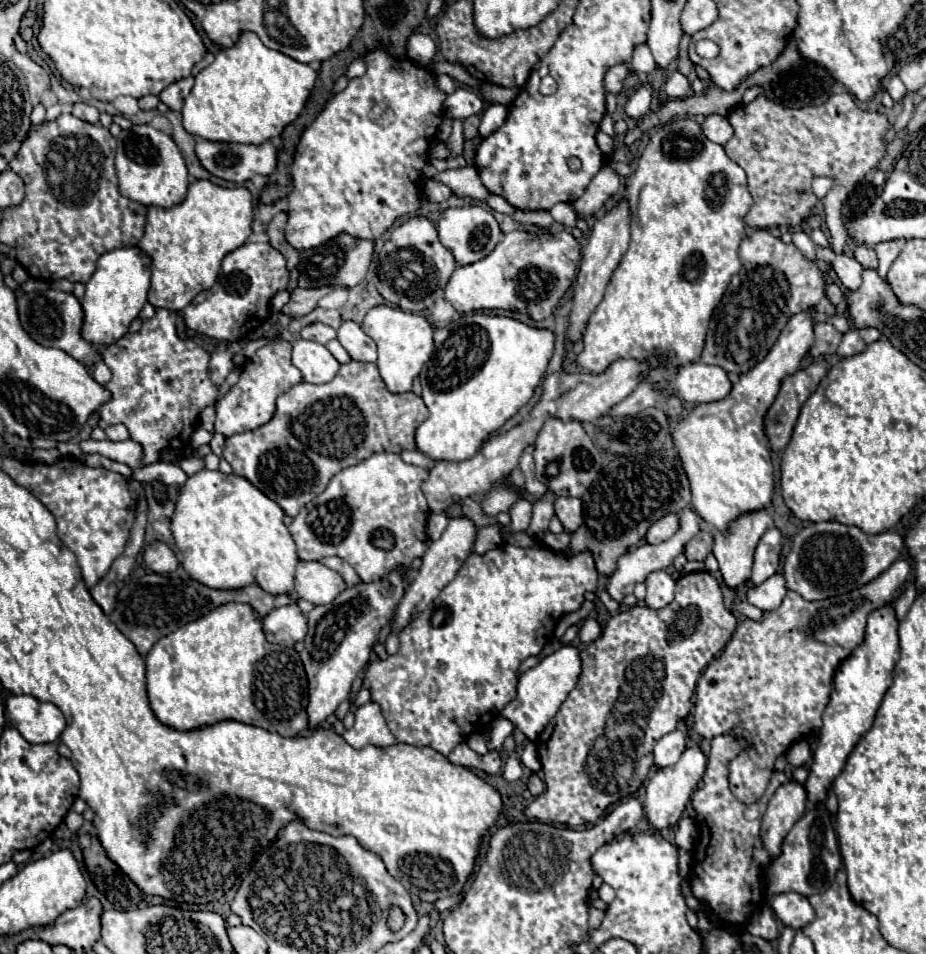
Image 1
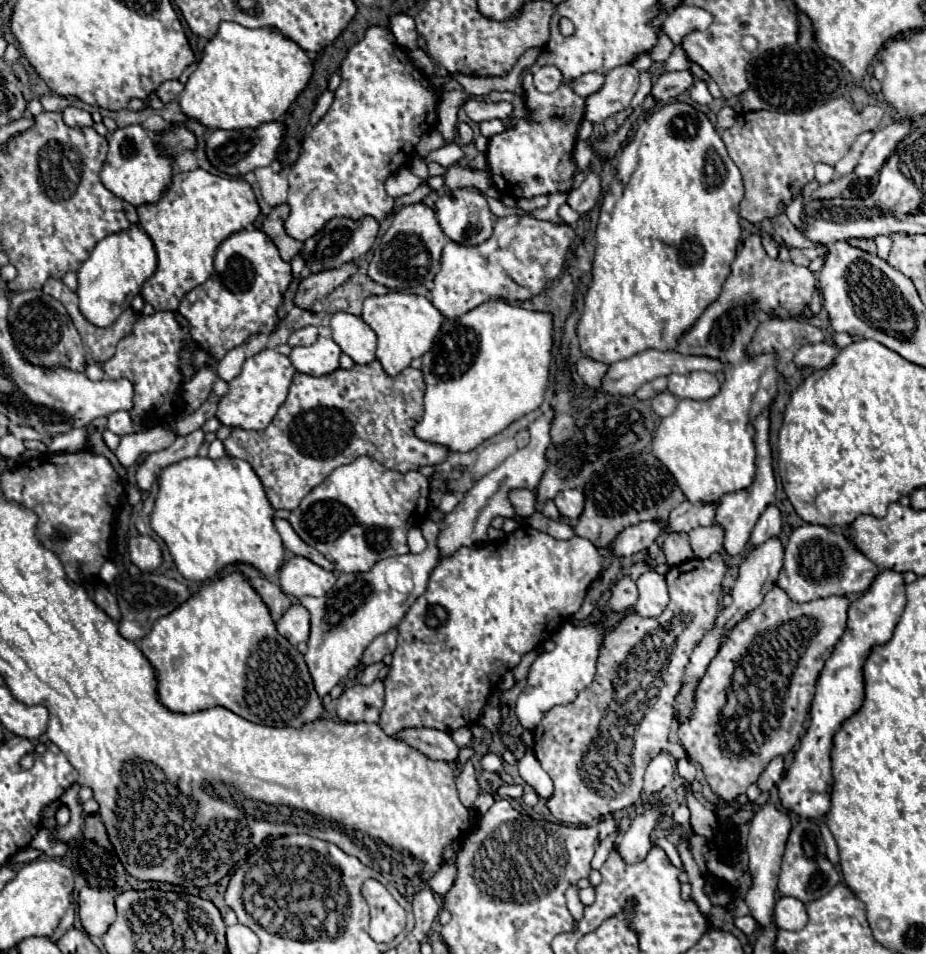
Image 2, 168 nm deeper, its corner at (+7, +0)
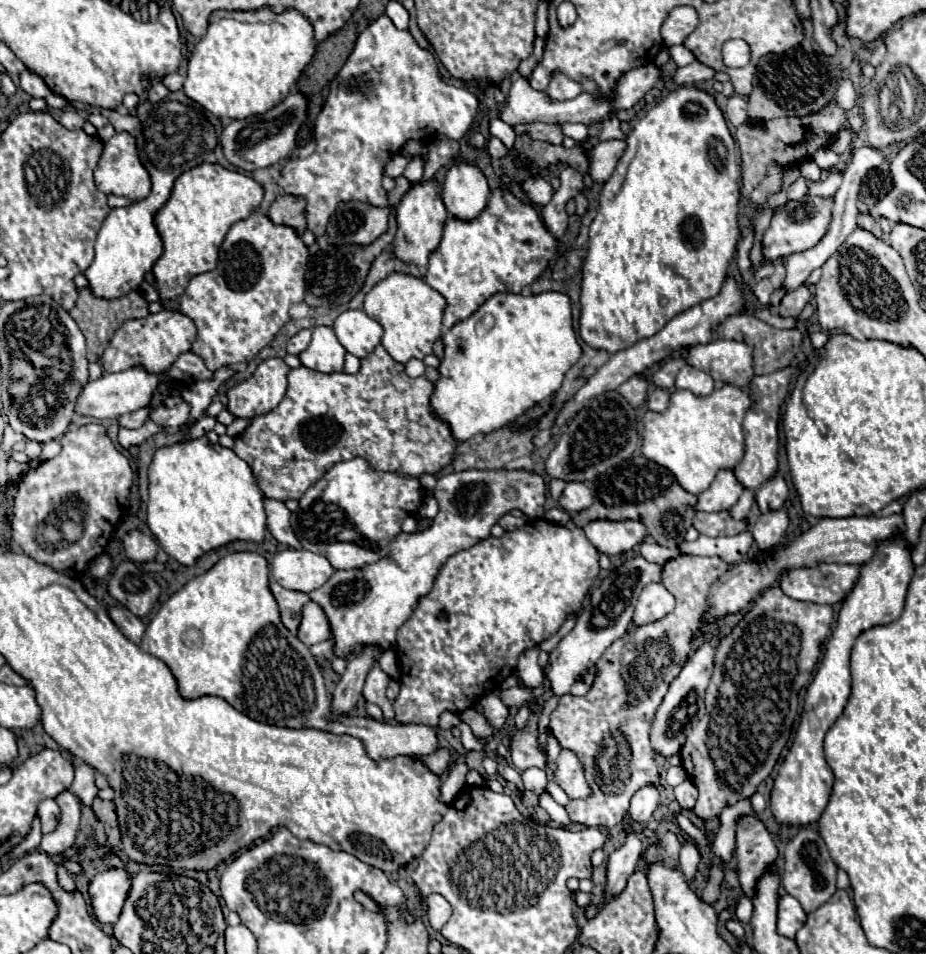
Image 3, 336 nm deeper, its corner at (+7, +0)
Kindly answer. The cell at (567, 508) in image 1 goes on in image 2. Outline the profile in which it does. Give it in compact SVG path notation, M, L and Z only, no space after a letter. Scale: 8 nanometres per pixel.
M565 489L565 491L557 493L555 505L557 505L561 515L565 515L569 519L577 519L583 513L585 497L583 497L583 493L579 489Z

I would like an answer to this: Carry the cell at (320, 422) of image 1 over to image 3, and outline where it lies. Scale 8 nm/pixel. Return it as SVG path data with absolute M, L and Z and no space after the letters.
M379 345L375 351L361 359L361 369L355 375L347 373L317 373L307 367L291 369L287 375L287 393L277 409L267 415L255 417L251 425L235 437L233 451L241 457L257 477L257 483L267 499L299 501L301 495L317 483L333 465L349 461L353 457L367 459L377 471L393 471L409 477L421 477L423 473L439 473L453 461L455 439L449 427L435 417L429 417L429 397L433 383L421 375L411 379L405 373L405 365L393 361L389 353Z

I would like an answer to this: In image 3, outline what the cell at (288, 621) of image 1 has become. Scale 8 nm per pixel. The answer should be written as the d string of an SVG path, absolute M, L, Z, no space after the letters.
M309 601L301 611L301 623L297 637L309 647L313 643L321 643L329 639L329 623L325 621L325 615L321 613L321 607L313 601Z

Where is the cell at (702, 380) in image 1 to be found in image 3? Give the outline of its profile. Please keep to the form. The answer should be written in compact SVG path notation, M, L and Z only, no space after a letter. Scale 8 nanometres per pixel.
M683 365L681 371L675 377L675 387L687 389L693 395L699 395L699 397L707 397L707 395L713 393L713 379L705 371Z

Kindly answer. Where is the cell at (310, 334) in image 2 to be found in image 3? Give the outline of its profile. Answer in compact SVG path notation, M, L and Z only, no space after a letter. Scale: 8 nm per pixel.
M303 329L287 341L287 353L299 355L301 351L305 351L309 347L309 343L311 343L311 329Z

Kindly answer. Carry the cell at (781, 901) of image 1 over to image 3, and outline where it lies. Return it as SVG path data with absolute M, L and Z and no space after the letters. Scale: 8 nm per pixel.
M783 895L779 899L779 919L777 919L777 933L781 933L783 937L795 937L797 929L801 929L801 925L805 925L805 911L801 907L801 903L797 899L793 899L791 895Z

